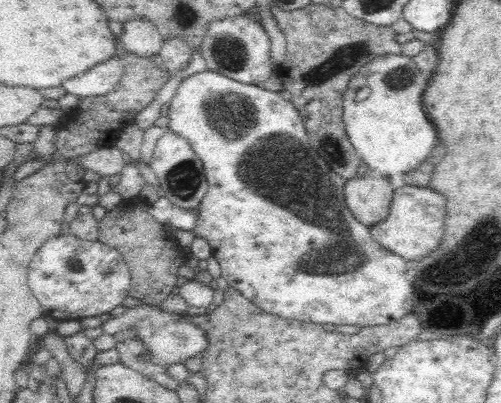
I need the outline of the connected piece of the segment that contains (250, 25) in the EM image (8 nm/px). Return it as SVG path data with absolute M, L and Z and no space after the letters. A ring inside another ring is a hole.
M244 16L230 18L230 20L218 20L208 26L206 38L200 44L200 56L206 60L208 70L214 70L222 76L228 76L230 80L238 80L242 84L258 84L268 80L274 74L270 52L272 44L266 34L266 30L258 22L250 22Z

